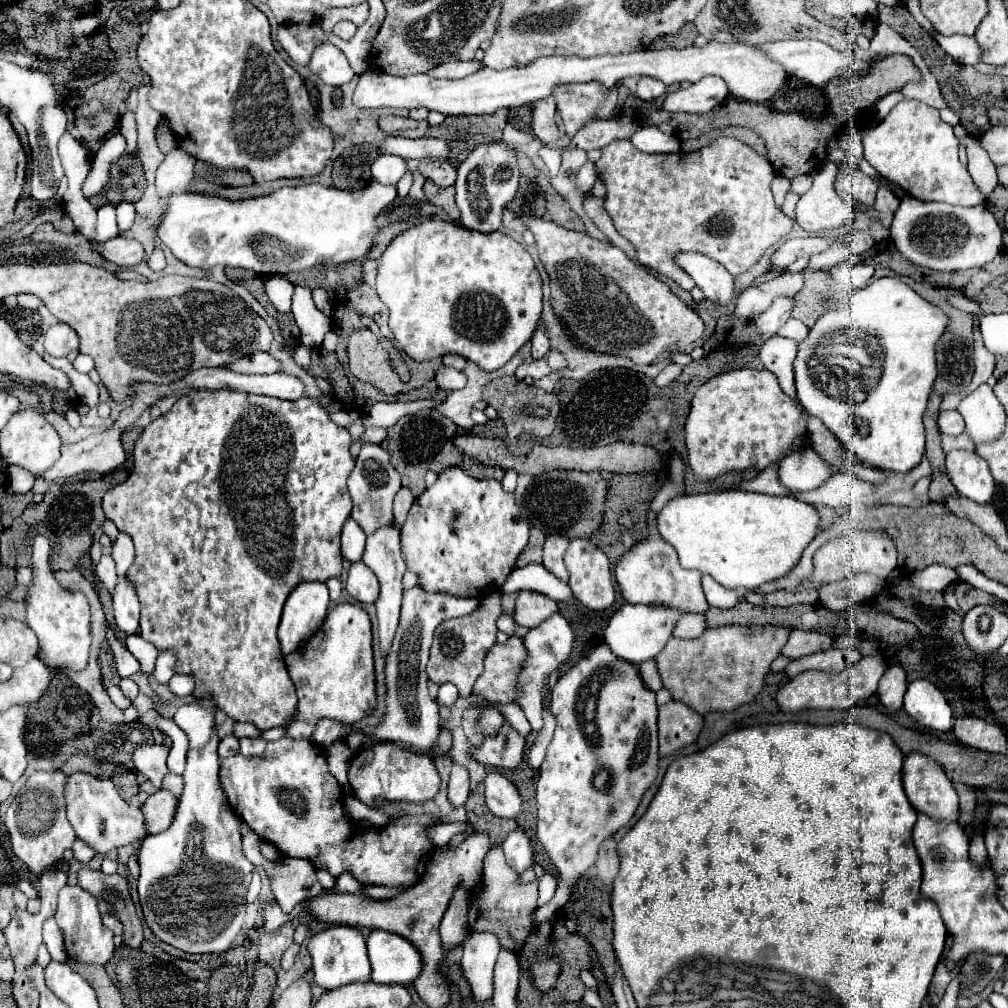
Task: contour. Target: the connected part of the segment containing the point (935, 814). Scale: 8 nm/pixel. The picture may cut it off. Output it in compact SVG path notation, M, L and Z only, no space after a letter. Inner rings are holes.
M918 752L904 758L904 790L906 790L906 796L910 798L910 804L918 812L924 812L934 820L946 820L946 822L958 824L958 818L960 818L958 794L956 794L952 782L946 778L944 770L930 758L926 758Z

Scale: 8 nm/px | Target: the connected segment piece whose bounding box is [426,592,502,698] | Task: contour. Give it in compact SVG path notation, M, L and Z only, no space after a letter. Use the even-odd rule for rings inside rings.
M492 592L480 600L480 606L472 614L450 618L438 624L434 632L434 642L430 646L430 660L426 666L428 680L436 684L452 682L458 686L460 696L464 698L470 696L476 678L482 674L484 656L490 650L490 646L496 644L496 632L498 632L496 620L500 618L500 614L502 614L502 598L498 592Z

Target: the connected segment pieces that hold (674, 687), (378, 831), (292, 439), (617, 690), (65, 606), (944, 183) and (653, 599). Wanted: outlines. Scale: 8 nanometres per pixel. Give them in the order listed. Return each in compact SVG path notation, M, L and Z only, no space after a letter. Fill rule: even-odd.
M722 626L708 628L694 640L672 638L654 658L662 688L672 694L672 700L684 702L698 714L734 710L750 702L764 688L770 664L784 648L788 634L790 628L778 626Z
M280 738L264 750L258 758L244 758L240 754L220 760L220 784L226 792L226 798L232 810L260 836L260 840L268 840L278 848L280 854L290 858L304 858L312 862L316 870L324 868L332 876L340 876L342 872L350 872L360 884L372 886L390 886L390 888L410 888L426 872L426 864L434 852L434 844L428 836L428 828L436 826L440 818L432 814L416 814L402 816L384 828L368 828L366 834L356 834L358 824L354 826L344 818L342 810L342 788L336 784L336 778L328 770L326 754L314 742L308 740L292 740Z
M192 390L184 394L170 412L152 420L142 436L134 444L134 470L118 486L110 488L104 494L102 508L110 522L134 542L136 558L128 568L128 582L134 586L140 602L140 630L138 634L152 642L158 650L172 650L176 656L176 674L190 674L196 680L192 698L210 696L214 704L224 710L236 722L250 722L258 730L270 730L284 726L294 710L294 686L290 682L284 656L280 652L280 642L276 638L282 606L288 594L300 582L326 582L328 578L340 578L342 574L342 554L340 554L340 530L350 516L352 502L346 488L346 480L354 470L354 458L350 456L350 434L336 426L326 410L318 404L316 398L300 398L294 402L244 394L238 390Z
M594 646L578 664L574 664L564 676L558 678L552 692L552 714L556 718L554 738L548 746L544 764L540 768L540 778L536 784L536 802L538 802L538 840L546 848L550 860L558 870L558 888L554 898L538 908L536 922L546 922L554 912L564 908L570 898L572 886L582 878L596 862L598 848L604 838L618 832L628 824L636 812L642 794L652 786L658 774L658 706L656 694L650 692L636 666L614 658L606 646ZM600 772L608 774L606 790L598 790L594 780Z
M34 550L32 554L34 584L28 588L28 626L36 632L40 640L40 648L48 660L50 670L60 670L60 666L68 666L70 670L84 670L88 664L88 648L90 648L90 610L88 600L80 592L64 590L50 570L49 554Z
M902 100L862 138L864 158L890 182L918 200L938 200L958 206L978 206L986 196L978 190L968 168L958 158L958 138L942 122L936 108L920 100Z
M650 526L648 536L642 542L638 542L628 554L624 554L616 566L616 580L620 584L626 602L668 606L688 614L692 612L704 614L710 608L700 586L700 576L702 574L698 570L688 570L680 566L676 550L662 540L656 526Z

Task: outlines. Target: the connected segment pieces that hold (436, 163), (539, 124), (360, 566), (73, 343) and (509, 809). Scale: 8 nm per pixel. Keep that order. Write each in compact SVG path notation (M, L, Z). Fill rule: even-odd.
M422 160L418 166L420 174L434 180L440 188L452 186L456 182L456 168L448 160Z
M544 98L542 102L534 102L534 134L542 142L556 142L560 138L560 130L556 126L556 100Z
M360 560L360 562L352 562L350 566L346 590L360 604L374 604L378 598L380 586L374 572Z
M56 324L46 332L46 340L44 340L44 348L50 356L68 356L70 352L78 350L78 334L68 326L68 324Z
M498 772L484 778L484 798L488 810L498 818L516 818L522 812L522 800L516 786Z

